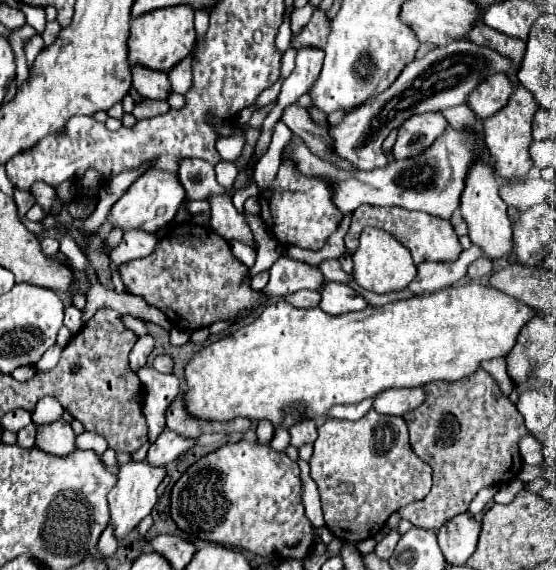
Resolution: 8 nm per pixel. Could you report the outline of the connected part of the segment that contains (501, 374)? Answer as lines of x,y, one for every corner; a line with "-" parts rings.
503,357
485,361
481,367
483,367
487,373
491,373
491,377
495,379
497,385
503,385
503,383
507,385
507,383
511,383
511,381
507,379
507,373
505,373
505,359
503,359

